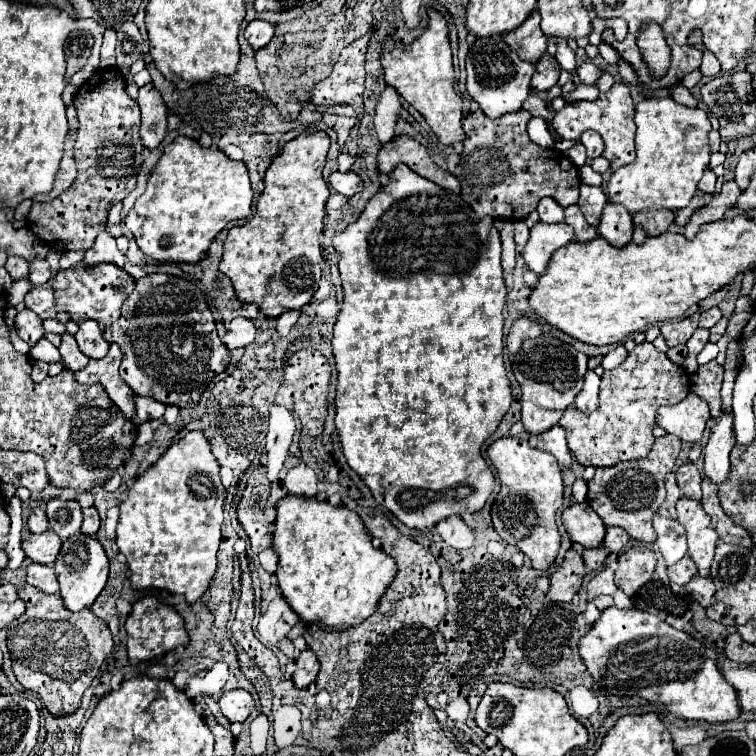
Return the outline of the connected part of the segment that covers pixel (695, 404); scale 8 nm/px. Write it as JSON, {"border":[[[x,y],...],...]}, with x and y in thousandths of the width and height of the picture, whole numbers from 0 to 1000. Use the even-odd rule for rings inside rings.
{"border":[[[913,519],[902,532],[873,540],[870,563],[884,574],[897,577],[902,585],[923,585],[939,553],[937,534],[918,519]]]}

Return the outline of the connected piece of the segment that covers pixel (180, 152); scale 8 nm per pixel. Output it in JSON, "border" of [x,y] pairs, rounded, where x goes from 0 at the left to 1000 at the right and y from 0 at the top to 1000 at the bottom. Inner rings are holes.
{"border":[[[249,180],[220,193],[204,220],[193,254],[167,286],[185,331],[212,347],[262,347],[283,312],[307,291],[333,280],[333,249],[323,214],[302,209],[288,196],[270,196]]]}

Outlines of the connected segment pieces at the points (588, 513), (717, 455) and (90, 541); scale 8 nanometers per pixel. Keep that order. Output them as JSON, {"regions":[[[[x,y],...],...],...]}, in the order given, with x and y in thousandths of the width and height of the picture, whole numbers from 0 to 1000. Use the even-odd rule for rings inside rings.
{"regions":[[[[778,664],[757,667],[743,677],[743,693],[757,717],[770,720],[772,725],[788,725],[796,720],[802,696],[796,685],[780,672]]],[[[955,548],[939,566],[937,587],[931,590],[931,630],[944,640],[955,640],[966,624],[966,595],[974,587],[968,548]]],[[[101,706],[85,714],[79,733],[74,738],[71,757],[79,770],[79,791],[82,791],[85,804],[90,804],[93,810],[103,810],[108,804],[119,804],[124,794],[130,791],[130,786],[135,783],[135,778],[140,775],[143,738],[135,720],[127,712],[114,709],[114,706]]]]}

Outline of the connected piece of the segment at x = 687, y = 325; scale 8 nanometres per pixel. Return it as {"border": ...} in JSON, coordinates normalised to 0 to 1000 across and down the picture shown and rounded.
{"border":[[[915,415],[905,423],[894,423],[894,426],[878,426],[873,431],[876,437],[876,447],[881,450],[884,460],[889,458],[897,458],[897,455],[907,455],[913,450],[913,444],[918,442],[918,437],[923,434],[923,423],[926,423],[926,415]]]}

